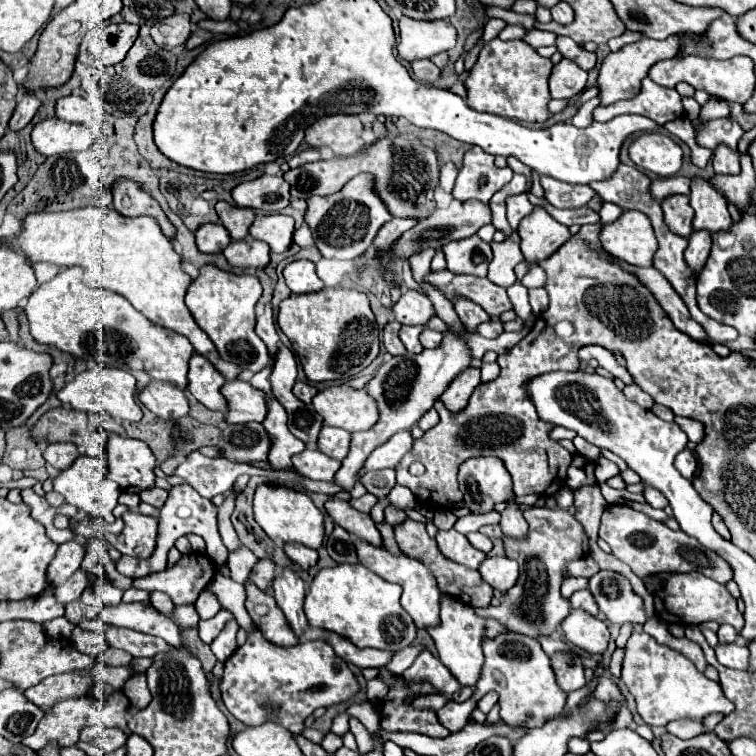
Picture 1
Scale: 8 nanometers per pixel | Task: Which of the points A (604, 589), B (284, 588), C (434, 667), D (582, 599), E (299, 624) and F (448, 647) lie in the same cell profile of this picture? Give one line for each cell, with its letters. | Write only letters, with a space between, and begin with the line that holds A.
A
B E
C
D
F

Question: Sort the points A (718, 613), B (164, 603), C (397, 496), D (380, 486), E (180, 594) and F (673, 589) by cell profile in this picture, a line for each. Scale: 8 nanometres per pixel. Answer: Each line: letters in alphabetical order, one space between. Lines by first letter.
A F
B
C
D
E

